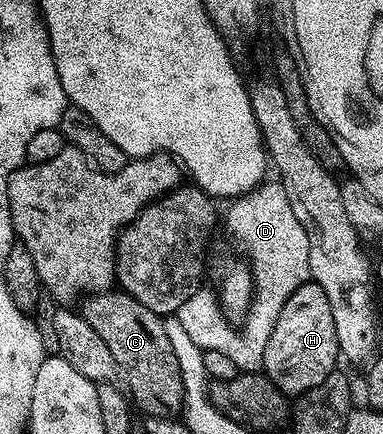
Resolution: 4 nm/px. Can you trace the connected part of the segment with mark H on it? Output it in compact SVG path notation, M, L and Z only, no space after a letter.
M312 279L297 287L284 303L275 329L268 339L262 368L272 384L282 393L297 395L307 393L316 383L324 383L328 375L336 372L334 365L340 361L336 323L328 295Z

